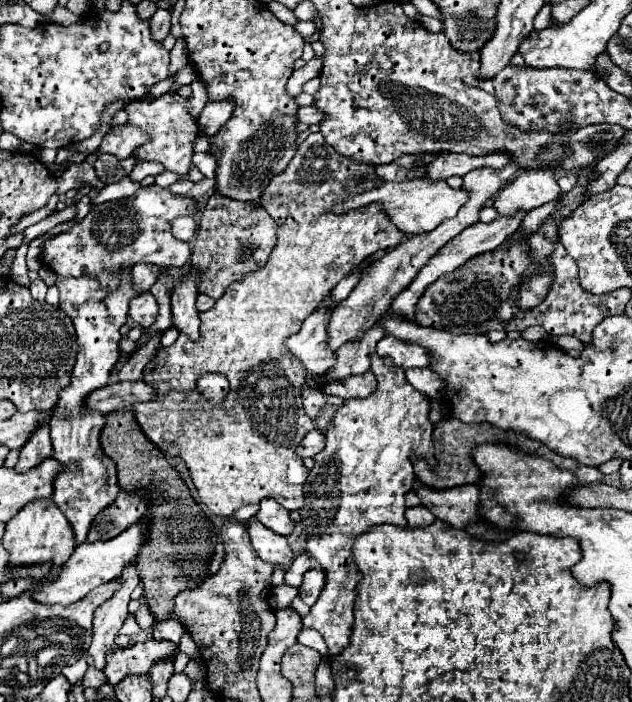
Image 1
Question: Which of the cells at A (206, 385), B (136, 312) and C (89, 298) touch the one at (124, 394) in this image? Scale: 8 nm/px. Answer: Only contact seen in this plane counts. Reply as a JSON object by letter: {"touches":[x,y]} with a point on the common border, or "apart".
{"A":"apart","B":"apart","C":{"touches":[87,396]}}

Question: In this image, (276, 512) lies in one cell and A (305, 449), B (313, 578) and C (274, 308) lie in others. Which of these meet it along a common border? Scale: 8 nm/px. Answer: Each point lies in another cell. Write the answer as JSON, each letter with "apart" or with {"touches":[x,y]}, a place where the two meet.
{"A":"apart","B":"apart","C":{"touches":[276,501]}}

